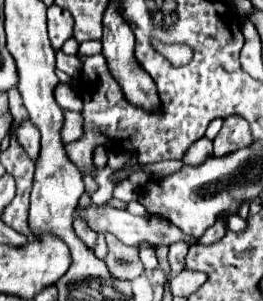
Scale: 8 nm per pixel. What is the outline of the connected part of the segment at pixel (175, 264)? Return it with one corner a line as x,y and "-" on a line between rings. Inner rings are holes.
174,243
170,245
170,253
168,253
168,263
170,263
170,271
172,275
180,273
184,269
184,259
188,253
188,245
186,243

